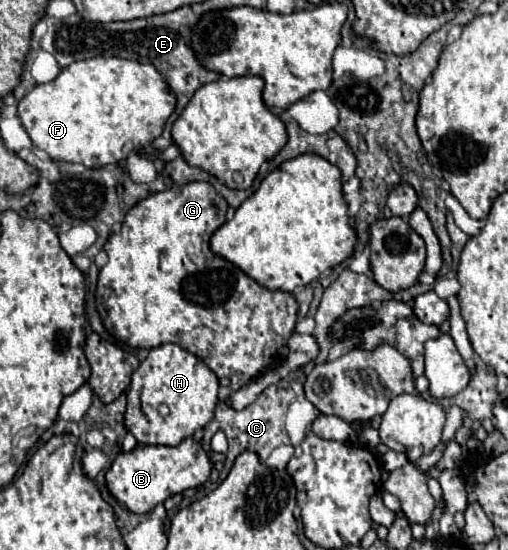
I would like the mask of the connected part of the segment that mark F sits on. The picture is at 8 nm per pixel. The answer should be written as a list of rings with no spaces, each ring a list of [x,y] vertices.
[[[92,57],[76,61],[62,69],[62,73],[44,85],[36,85],[18,103],[18,117],[30,135],[32,143],[50,155],[54,161],[80,163],[86,167],[104,167],[124,161],[144,143],[162,135],[164,121],[176,107],[176,95],[168,83],[150,63],[138,63],[120,57]]]

